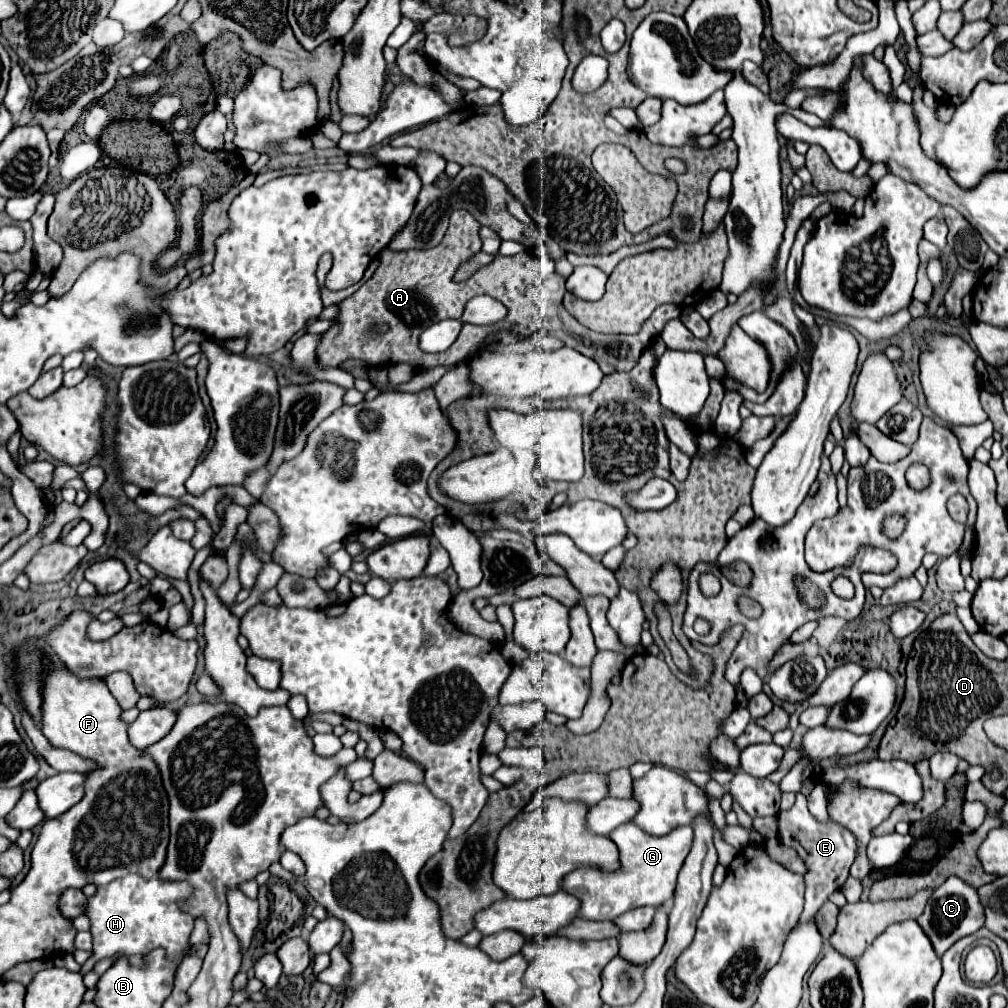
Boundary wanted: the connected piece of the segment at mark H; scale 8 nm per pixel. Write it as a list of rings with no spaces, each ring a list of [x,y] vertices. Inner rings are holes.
[[[129,874],[117,878],[105,886],[99,886],[85,904],[85,914],[91,920],[93,956],[81,966],[87,974],[103,958],[127,958],[133,966],[145,966],[145,956],[157,948],[163,948],[169,960],[177,962],[189,952],[189,936],[195,918],[181,910],[181,902],[191,896],[189,882],[171,880],[145,880],[143,876]]]

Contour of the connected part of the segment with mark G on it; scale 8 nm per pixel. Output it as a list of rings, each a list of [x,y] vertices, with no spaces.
[[[627,822],[611,832],[611,840],[617,844],[619,854],[621,854],[623,868],[619,872],[601,872],[595,868],[591,868],[591,870],[579,868],[563,878],[561,888],[581,900],[581,910],[579,910],[581,918],[585,918],[585,920],[615,920],[617,916],[621,916],[627,910],[633,910],[639,906],[663,906],[667,900],[673,898],[677,874],[679,874],[679,870],[691,850],[691,844],[693,844],[693,828],[691,826],[673,828],[673,832],[665,834],[665,836],[649,836],[647,832],[641,832],[641,828],[637,828],[637,824]]]

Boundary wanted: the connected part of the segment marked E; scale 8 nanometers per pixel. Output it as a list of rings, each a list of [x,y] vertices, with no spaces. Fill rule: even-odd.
[[[797,796],[797,802],[791,810],[779,812],[779,840],[785,846],[791,846],[799,852],[803,862],[807,864],[809,872],[805,874],[805,910],[801,920],[809,920],[827,900],[829,896],[843,886],[843,882],[849,876],[849,866],[855,860],[855,838],[851,832],[829,820],[827,824],[817,822],[809,810],[807,810],[807,800],[803,796]]]

